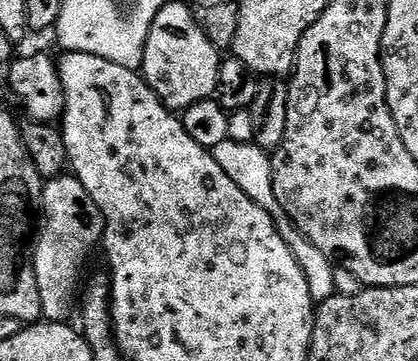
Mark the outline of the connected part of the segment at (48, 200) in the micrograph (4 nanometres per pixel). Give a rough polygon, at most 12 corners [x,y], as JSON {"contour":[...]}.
{"contour":[[71,174],[44,183],[34,272],[43,318],[68,323],[104,220]]}

